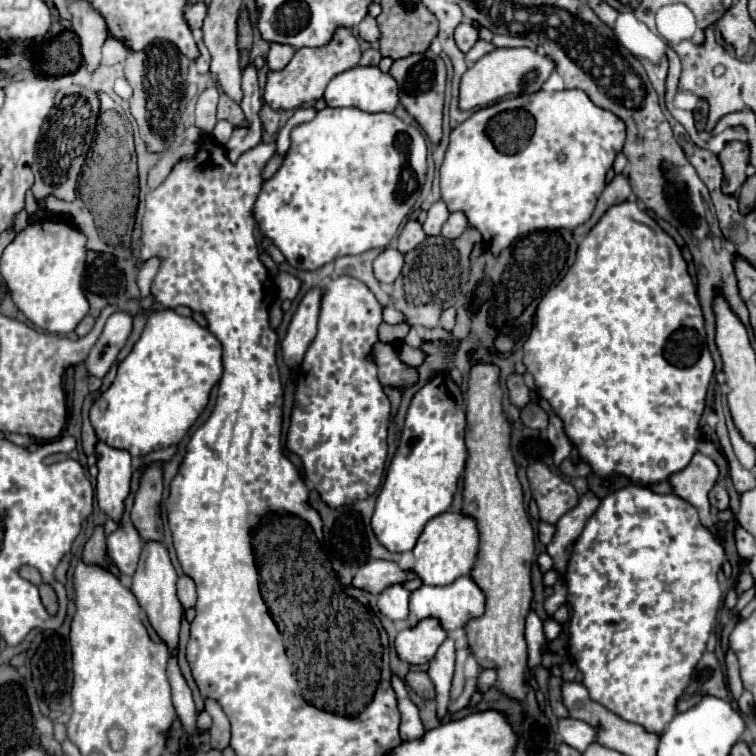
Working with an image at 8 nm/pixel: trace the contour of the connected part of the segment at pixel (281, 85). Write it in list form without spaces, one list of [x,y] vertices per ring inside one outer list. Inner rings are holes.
[[[339,28],[339,32],[335,32],[335,40],[331,40],[331,44],[321,46],[321,48],[301,48],[295,52],[293,60],[283,70],[269,72],[263,100],[273,110],[291,110],[291,108],[299,108],[303,104],[315,102],[323,96],[323,92],[333,76],[337,76],[349,68],[355,68],[359,64],[359,60],[361,60],[361,48],[359,48],[357,38],[347,28]]]

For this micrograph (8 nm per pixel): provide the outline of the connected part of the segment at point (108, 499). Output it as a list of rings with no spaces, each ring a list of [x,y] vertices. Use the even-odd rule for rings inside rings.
[[[103,442],[97,444],[97,504],[99,508],[113,518],[113,522],[121,524],[125,512],[125,500],[131,488],[131,456],[127,450],[111,448]]]

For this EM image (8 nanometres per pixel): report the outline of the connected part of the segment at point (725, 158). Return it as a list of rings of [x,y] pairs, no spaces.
[[[729,142],[721,154],[719,162],[723,168],[723,186],[721,190],[729,196],[735,196],[745,182],[745,168],[749,164],[749,146],[747,142]]]

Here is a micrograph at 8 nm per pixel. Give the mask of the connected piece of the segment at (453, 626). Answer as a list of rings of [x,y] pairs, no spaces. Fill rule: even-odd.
[[[461,576],[447,586],[421,586],[409,596],[409,618],[407,626],[415,626],[423,618],[437,618],[445,632],[463,628],[471,618],[481,616],[485,610],[485,596],[471,576]]]

